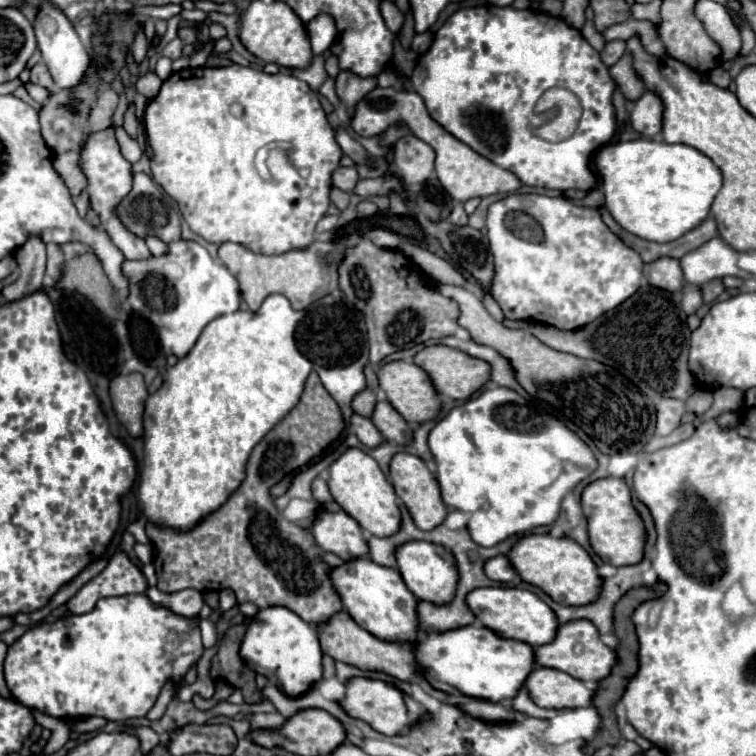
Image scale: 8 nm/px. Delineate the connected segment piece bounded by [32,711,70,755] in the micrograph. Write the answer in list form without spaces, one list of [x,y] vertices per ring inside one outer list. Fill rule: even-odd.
[[[32,711],[36,721],[42,721],[42,727],[44,729],[50,729],[52,731],[52,737],[48,741],[48,745],[44,747],[42,755],[50,755],[50,753],[56,753],[62,745],[66,745],[66,741],[70,739],[70,725],[64,723],[62,719],[56,719],[56,717],[50,717],[50,715],[44,715],[40,711]]]

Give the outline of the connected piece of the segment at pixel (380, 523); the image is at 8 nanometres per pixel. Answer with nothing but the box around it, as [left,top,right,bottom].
[330,449,402,537]

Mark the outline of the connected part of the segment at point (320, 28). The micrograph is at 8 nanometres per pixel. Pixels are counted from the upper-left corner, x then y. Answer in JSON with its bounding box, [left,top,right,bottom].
[306,13,338,55]

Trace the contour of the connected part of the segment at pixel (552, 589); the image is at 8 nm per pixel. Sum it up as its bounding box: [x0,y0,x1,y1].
[508,535,602,605]

